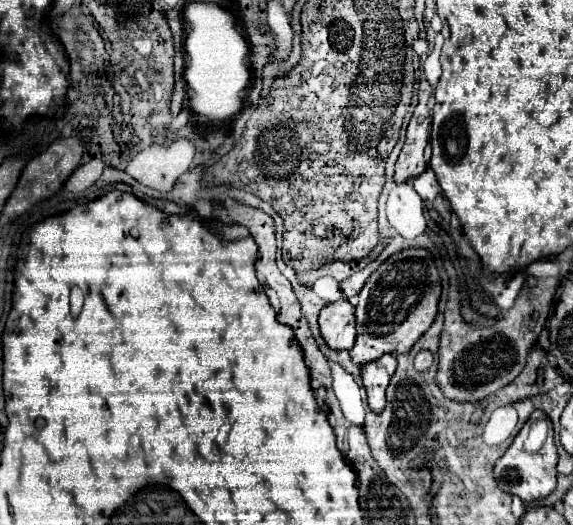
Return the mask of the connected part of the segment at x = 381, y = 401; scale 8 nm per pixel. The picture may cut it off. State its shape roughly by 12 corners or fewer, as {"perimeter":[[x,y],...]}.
{"perimeter":[[393,355],[361,367],[369,409],[385,409],[385,389],[395,373]]}

